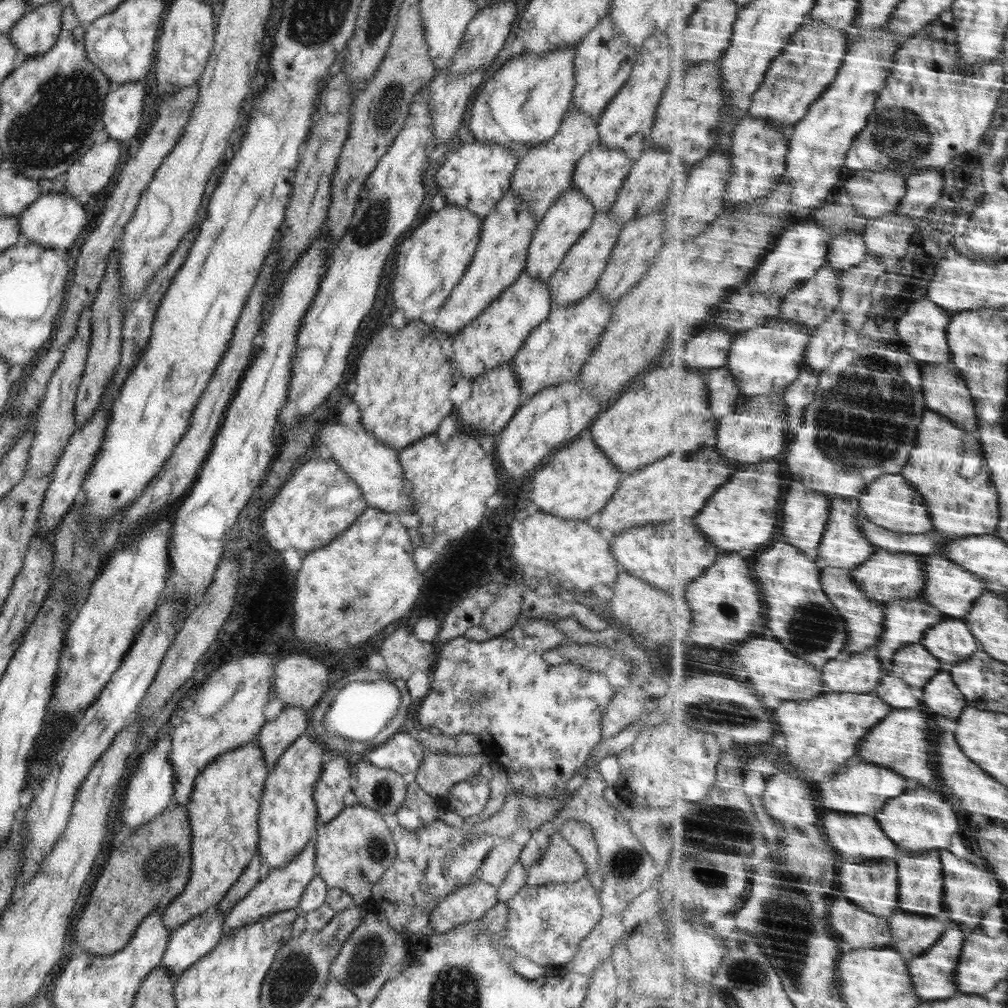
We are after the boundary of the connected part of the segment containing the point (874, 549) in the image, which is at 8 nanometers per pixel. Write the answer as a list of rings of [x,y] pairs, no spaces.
[[[860,497],[834,498],[832,514],[834,516],[830,517],[829,529],[826,530],[824,541],[819,548],[819,557],[816,559],[817,562],[822,562],[820,567],[835,566],[854,570],[877,556],[880,546],[870,542],[869,536],[862,531],[859,518],[864,515],[864,510],[861,508]]]

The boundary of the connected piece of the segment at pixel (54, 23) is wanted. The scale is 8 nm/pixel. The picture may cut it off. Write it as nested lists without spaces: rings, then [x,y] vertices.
[[[62,2],[48,3],[27,9],[10,29],[9,34],[10,42],[16,46],[16,50],[20,53],[20,59],[32,58],[32,56],[38,56],[38,54],[46,54],[54,46],[61,33],[62,15]]]

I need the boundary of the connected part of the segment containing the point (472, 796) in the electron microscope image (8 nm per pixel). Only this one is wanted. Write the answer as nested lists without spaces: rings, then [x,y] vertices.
[[[479,777],[458,782],[450,787],[449,793],[442,798],[436,798],[444,810],[454,812],[461,818],[476,816],[480,814],[490,794],[489,785]]]

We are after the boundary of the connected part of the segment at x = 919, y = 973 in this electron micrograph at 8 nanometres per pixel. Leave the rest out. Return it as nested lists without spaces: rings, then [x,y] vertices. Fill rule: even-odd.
[[[949,928],[945,936],[921,957],[915,958],[909,963],[909,969],[913,973],[913,981],[916,983],[917,993],[921,995],[922,1002],[946,1001],[960,994],[960,986],[957,985],[957,970],[960,969],[961,956],[965,944],[968,942],[968,933],[964,928]]]

